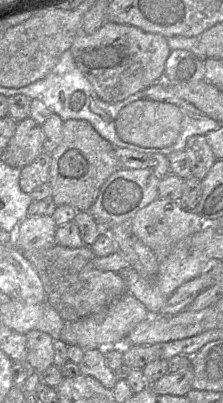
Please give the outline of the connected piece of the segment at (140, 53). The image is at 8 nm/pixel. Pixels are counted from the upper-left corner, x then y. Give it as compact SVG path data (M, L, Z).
M110 21L104 22L92 34L85 34L81 31L80 25L80 32L75 36L69 49L78 69L91 83L99 98L107 103L122 101L128 96L163 80L166 60L171 52L165 36L146 32L132 25L118 24Z

